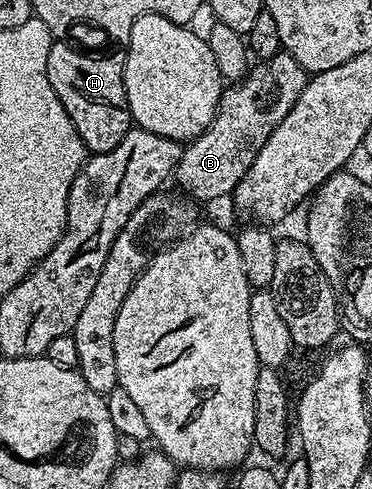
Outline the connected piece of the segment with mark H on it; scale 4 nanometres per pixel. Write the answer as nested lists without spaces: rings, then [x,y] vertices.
[[[54,41],[50,45],[48,85],[52,85],[68,117],[72,117],[72,125],[76,125],[76,133],[80,133],[87,152],[116,149],[116,145],[124,141],[132,126],[130,106],[124,89],[123,60],[85,55],[84,52],[62,42],[66,41]]]

